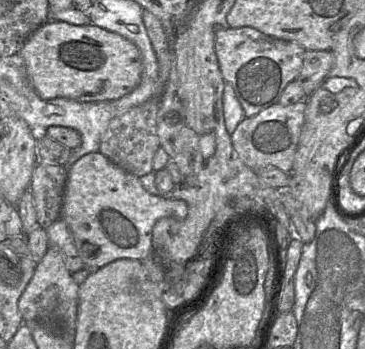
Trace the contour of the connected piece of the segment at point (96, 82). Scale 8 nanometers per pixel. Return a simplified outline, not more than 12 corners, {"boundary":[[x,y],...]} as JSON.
{"boundary":[[49,20],[18,54],[43,100],[114,101],[138,48]]}

